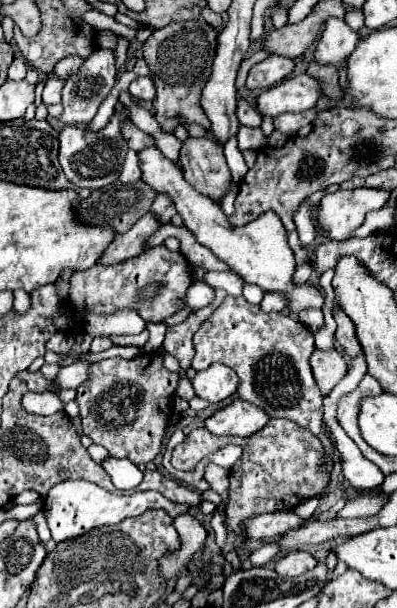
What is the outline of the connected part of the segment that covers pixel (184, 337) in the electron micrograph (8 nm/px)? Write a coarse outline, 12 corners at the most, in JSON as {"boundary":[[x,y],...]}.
{"boundary":[[215,291],[209,307],[189,315],[183,323],[167,327],[163,347],[191,369],[193,335],[201,323],[225,301],[225,291]]}

